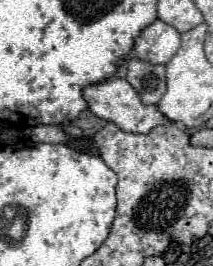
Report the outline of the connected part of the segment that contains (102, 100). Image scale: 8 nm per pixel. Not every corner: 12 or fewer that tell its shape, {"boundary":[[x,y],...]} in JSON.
{"boundary":[[124,78],[86,86],[90,110],[124,132],[170,120]]}

